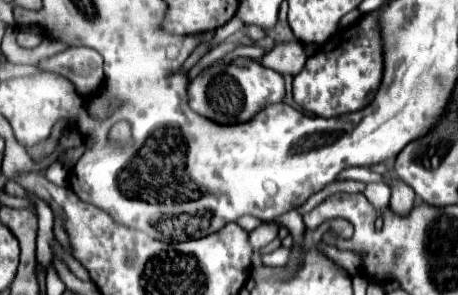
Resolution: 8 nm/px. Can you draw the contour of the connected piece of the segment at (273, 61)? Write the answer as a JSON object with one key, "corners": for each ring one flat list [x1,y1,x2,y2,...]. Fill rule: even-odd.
{"corners":[[290,41,275,44,271,51,262,57,261,63,279,73,295,76,303,69,306,60,303,44]]}

